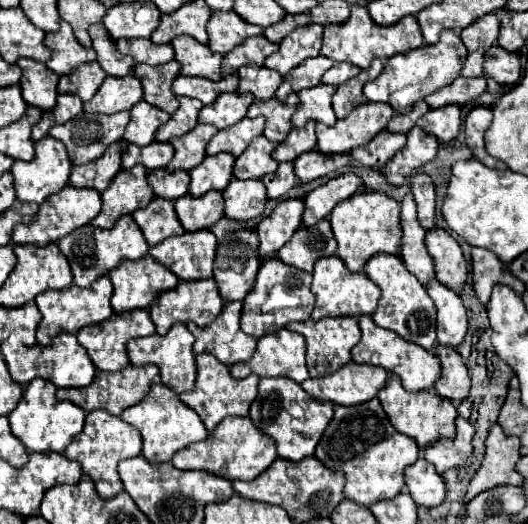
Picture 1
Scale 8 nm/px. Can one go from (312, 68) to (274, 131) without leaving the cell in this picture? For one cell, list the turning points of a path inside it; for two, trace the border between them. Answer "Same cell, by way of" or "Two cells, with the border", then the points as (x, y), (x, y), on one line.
Two cells, with the border (275, 96), (277, 99), (280, 99), (283, 102), (291, 93), (297, 94)

